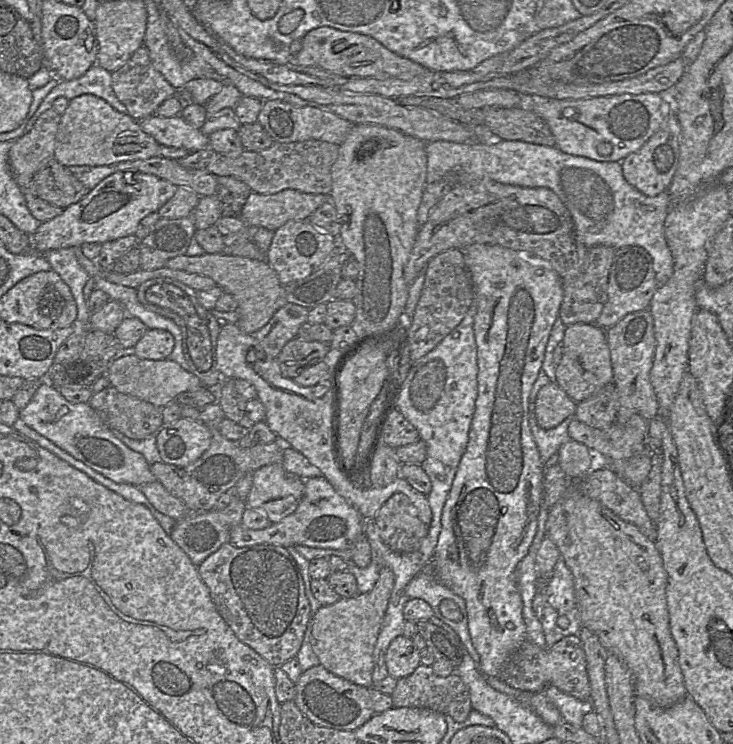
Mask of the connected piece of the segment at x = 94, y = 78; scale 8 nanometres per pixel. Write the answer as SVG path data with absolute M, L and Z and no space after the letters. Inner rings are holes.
M94 64L79 78L73 80L60 80L43 99L37 111L29 120L26 126L26 132L32 128L38 118L46 110L52 108L56 98L64 97L71 100L83 94L95 95L105 100L116 111L127 114L125 105L118 100L113 92L111 73L98 64Z

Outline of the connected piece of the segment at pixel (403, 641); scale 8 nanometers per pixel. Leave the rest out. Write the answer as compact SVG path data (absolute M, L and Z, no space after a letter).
M399 635L388 646L385 663L390 676L396 679L409 676L421 663L420 651L412 638Z

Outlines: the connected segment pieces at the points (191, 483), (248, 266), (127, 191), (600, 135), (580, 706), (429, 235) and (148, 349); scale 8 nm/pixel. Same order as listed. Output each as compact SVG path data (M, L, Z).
M217 425L212 427L210 447L194 462L186 467L178 467L164 462L150 465L150 470L172 495L182 500L191 511L209 511L215 509L220 496L233 488L248 472L272 463L282 463L284 444L277 438L268 444L256 444L250 448L241 448L235 442L226 439Z
M205 253L199 256L180 255L174 257L166 263L165 267L210 277L217 286L223 289L224 293L233 295L238 302L236 311L239 319L236 325L247 334L254 334L265 326L274 313L288 303L284 286L280 283L276 272L266 261L222 253Z
M116 171L78 202L69 205L55 218L42 222L31 235L31 247L43 254L50 250L80 247L84 243L113 241L134 235L140 221L158 210L173 197L177 186L152 174Z
M492 89L463 94L452 99L464 109L485 106L529 109L548 123L556 147L562 152L597 162L621 162L631 153L640 150L673 113L673 105L655 93L573 100L527 95L510 89Z
M549 686L542 692L560 712L565 723L573 727L582 728L584 716L594 712L594 708L590 701L580 701L563 693L554 686Z
M482 180L453 186L436 205L426 223L419 228L404 267L405 280L411 284L419 272L425 269L429 260L437 254L449 249L464 249L476 243L496 244L546 260L562 281L581 272L588 252L588 248L576 238L574 223L568 209L552 190Z
M147 329L134 346L134 355L141 359L164 360L170 357L175 340L164 329Z

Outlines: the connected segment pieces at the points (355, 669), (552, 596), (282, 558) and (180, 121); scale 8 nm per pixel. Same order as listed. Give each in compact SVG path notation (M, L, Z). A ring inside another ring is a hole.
M388 567L380 570L379 578L370 592L357 594L351 598L340 598L331 605L322 605L312 616L311 646L320 664L329 672L354 684L372 687L373 652L388 607L394 586L394 573Z
M561 558L545 584L544 593L548 604L557 611L558 615L566 616L576 608L574 578Z
M226 542L198 567L217 611L237 638L273 667L295 658L311 619L301 570L282 545L257 544L236 547Z
M154 114L138 122L141 129L159 145L184 148L190 153L211 149L208 136L187 123L180 115L161 117Z

